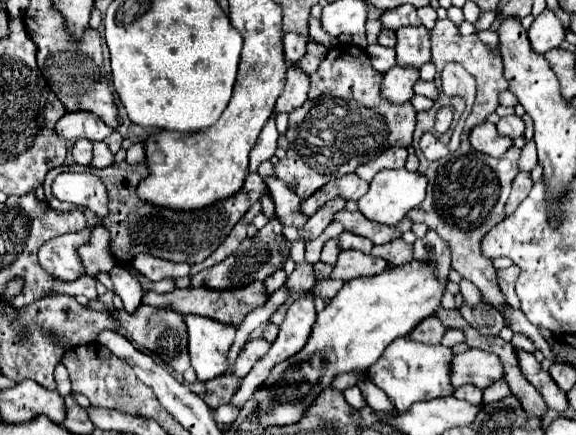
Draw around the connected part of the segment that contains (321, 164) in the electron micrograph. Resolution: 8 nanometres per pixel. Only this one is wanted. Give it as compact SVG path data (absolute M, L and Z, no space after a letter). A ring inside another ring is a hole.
M337 45L329 49L319 69L311 75L309 99L297 111L289 113L287 157L275 165L275 175L285 181L297 181L299 199L311 197L317 189L335 177L355 173L355 169L381 155L389 147L409 147L415 131L417 111L411 103L393 105L381 97L383 75L373 71L369 57L361 47Z

